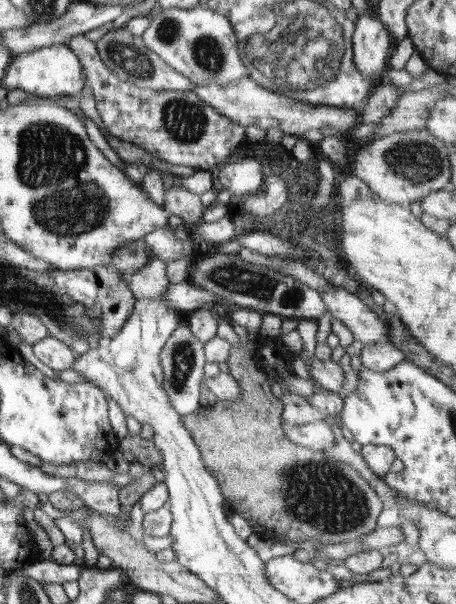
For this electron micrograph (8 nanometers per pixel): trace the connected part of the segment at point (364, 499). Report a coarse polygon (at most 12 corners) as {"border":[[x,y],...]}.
{"border":[[231,346],[235,401],[183,417],[257,534],[346,543],[382,501],[283,432],[283,403]]}

